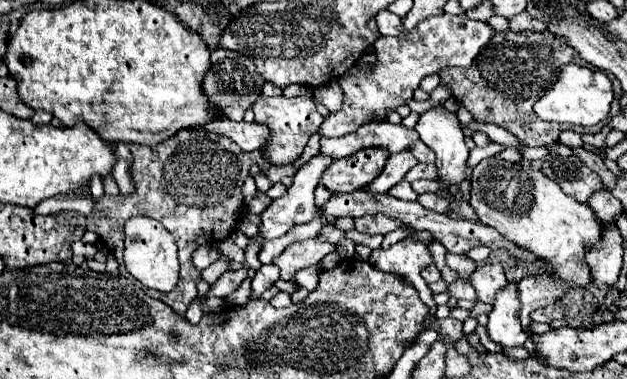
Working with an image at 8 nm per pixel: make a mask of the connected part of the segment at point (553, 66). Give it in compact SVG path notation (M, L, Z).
M499 31L485 49L475 57L473 65L467 69L449 67L443 69L441 83L449 85L453 97L461 101L477 121L495 123L507 131L511 131L517 139L521 139L527 147L543 147L555 143L563 129L569 125L563 123L549 123L535 115L533 105L539 97L543 97L551 85L557 81L561 65L565 63L579 63L589 65L579 53L563 39L549 31L535 33L513 33L513 31Z

